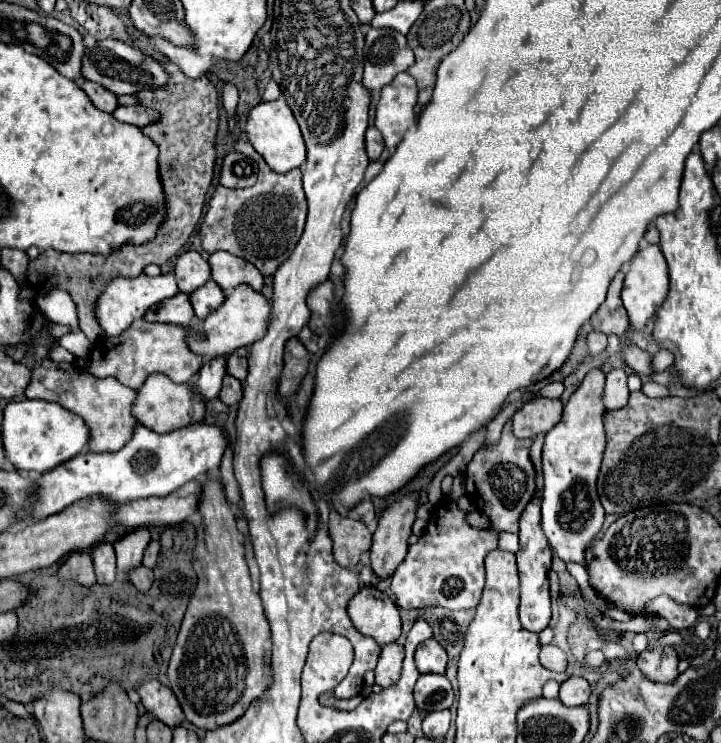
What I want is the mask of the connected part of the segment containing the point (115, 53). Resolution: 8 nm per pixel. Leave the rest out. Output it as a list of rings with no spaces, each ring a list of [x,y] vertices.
[[[100,40],[94,48],[84,52],[84,60],[82,60],[82,72],[84,72],[84,80],[96,82],[100,86],[104,86],[106,90],[114,92],[116,96],[120,94],[136,94],[142,90],[154,90],[160,88],[168,82],[168,74],[166,70],[150,56],[144,56],[138,48],[128,46],[120,40]]]

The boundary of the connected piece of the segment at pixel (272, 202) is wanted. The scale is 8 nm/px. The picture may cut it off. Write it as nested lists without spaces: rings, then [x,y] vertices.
[[[234,140],[234,150],[246,156],[252,156],[252,160],[258,164],[260,174],[258,182],[252,188],[216,188],[206,218],[200,224],[200,240],[202,248],[212,254],[216,250],[226,250],[230,254],[236,254],[250,264],[254,264],[264,278],[274,276],[276,268],[288,256],[292,254],[292,248],[298,244],[304,222],[306,222],[306,196],[302,190],[302,174],[298,168],[276,174],[264,158],[248,144],[246,140]]]

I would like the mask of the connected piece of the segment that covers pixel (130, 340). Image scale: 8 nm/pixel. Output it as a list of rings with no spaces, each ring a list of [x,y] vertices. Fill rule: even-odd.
[[[144,318],[136,320],[126,332],[116,338],[98,338],[88,356],[88,372],[96,378],[116,378],[128,388],[140,388],[148,374],[160,372],[166,374],[176,384],[190,382],[200,370],[202,356],[196,356],[188,350],[184,342],[184,326],[174,324],[150,324]]]

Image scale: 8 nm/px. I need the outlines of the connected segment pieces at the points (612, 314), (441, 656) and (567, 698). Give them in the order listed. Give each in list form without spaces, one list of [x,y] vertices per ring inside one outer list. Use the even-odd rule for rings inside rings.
[[[618,272],[608,288],[608,296],[604,300],[604,304],[598,308],[598,312],[590,318],[594,330],[604,332],[604,334],[616,334],[616,336],[624,336],[628,332],[628,318],[626,318],[626,310],[622,306],[620,300],[620,290],[622,290],[622,282],[624,282],[624,274]]]
[[[432,638],[422,642],[416,652],[414,652],[414,660],[418,670],[424,672],[432,672],[432,674],[444,674],[446,668],[446,650]]]
[[[570,676],[566,682],[562,682],[558,694],[564,706],[584,706],[588,702],[588,696],[590,696],[590,684],[580,676]]]

